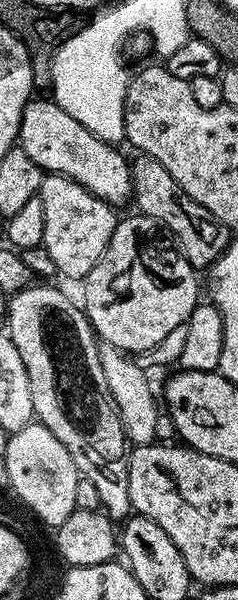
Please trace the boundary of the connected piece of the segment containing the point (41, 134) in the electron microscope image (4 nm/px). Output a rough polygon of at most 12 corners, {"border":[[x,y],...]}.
{"border":[[52,98],[23,109],[17,137],[50,175],[114,209],[132,200],[130,160]]}

